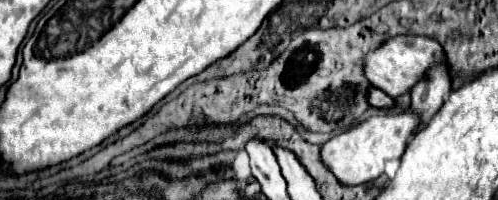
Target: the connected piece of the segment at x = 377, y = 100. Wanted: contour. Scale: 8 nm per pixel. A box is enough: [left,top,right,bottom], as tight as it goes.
[369,87,395,109]

